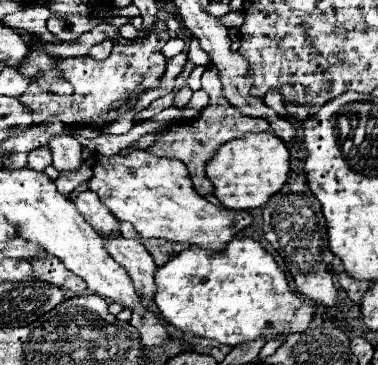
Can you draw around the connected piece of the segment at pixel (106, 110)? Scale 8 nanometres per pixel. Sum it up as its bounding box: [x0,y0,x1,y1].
[19,32,171,126]

